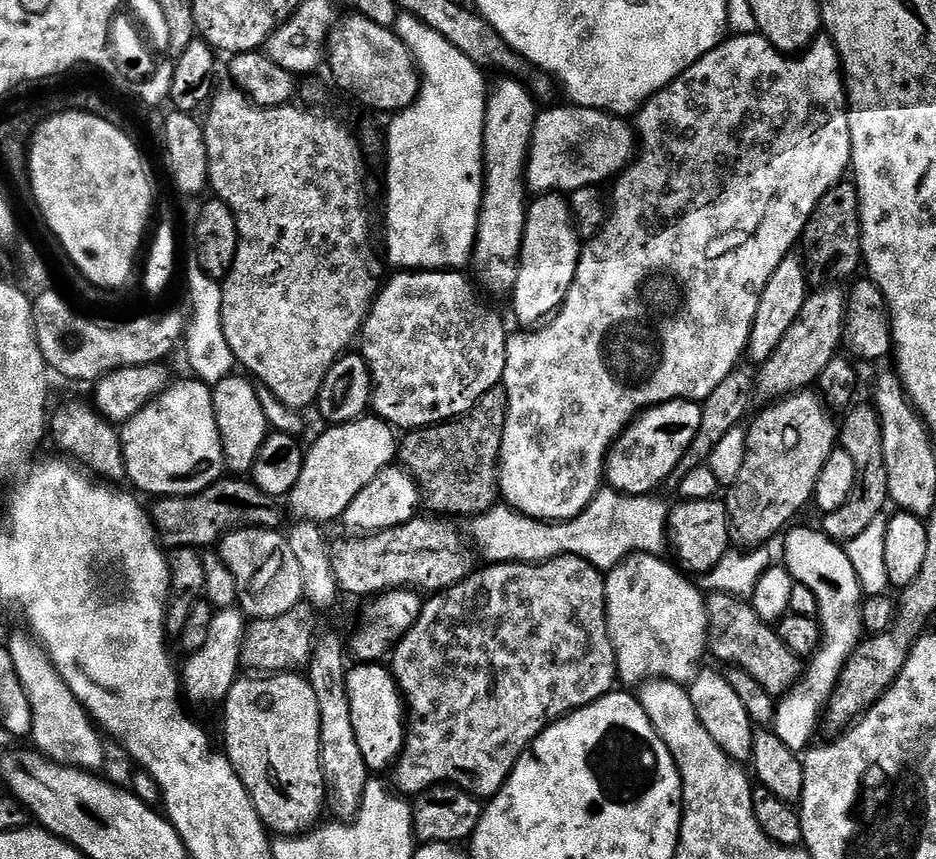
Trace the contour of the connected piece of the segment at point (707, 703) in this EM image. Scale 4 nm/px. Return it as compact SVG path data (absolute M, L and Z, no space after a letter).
M712 666L701 667L693 677L690 686L692 688L690 690L690 698L688 697L689 703L691 704L692 702L698 712L698 716L709 733L707 735L711 738L711 741L717 743L728 757L742 762L740 760L748 757L752 751L754 752L753 767L762 768L762 772L766 772L764 768L768 764L772 764L768 754L776 754L776 756L784 756L786 758L786 752L780 750L778 740L774 740L774 737L770 740L766 736L766 742L754 742L755 729L750 720L748 706L737 686L718 669Z

